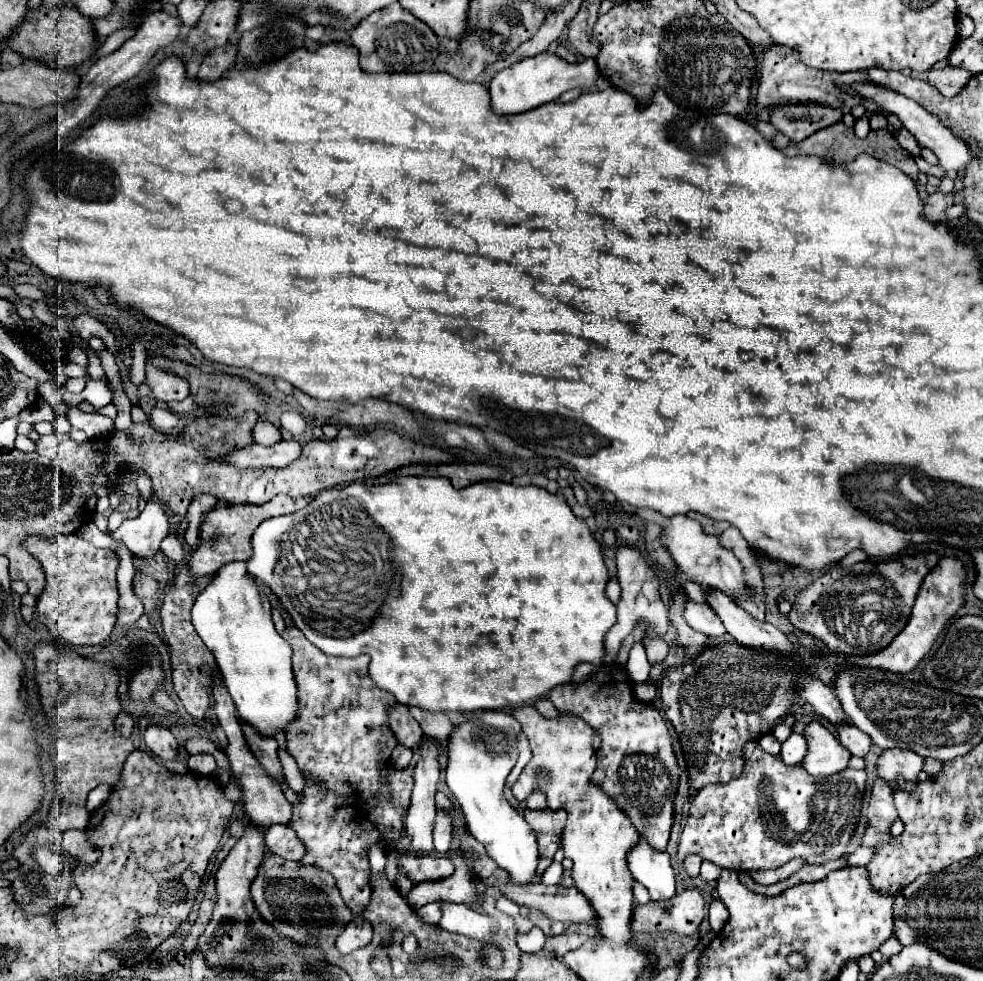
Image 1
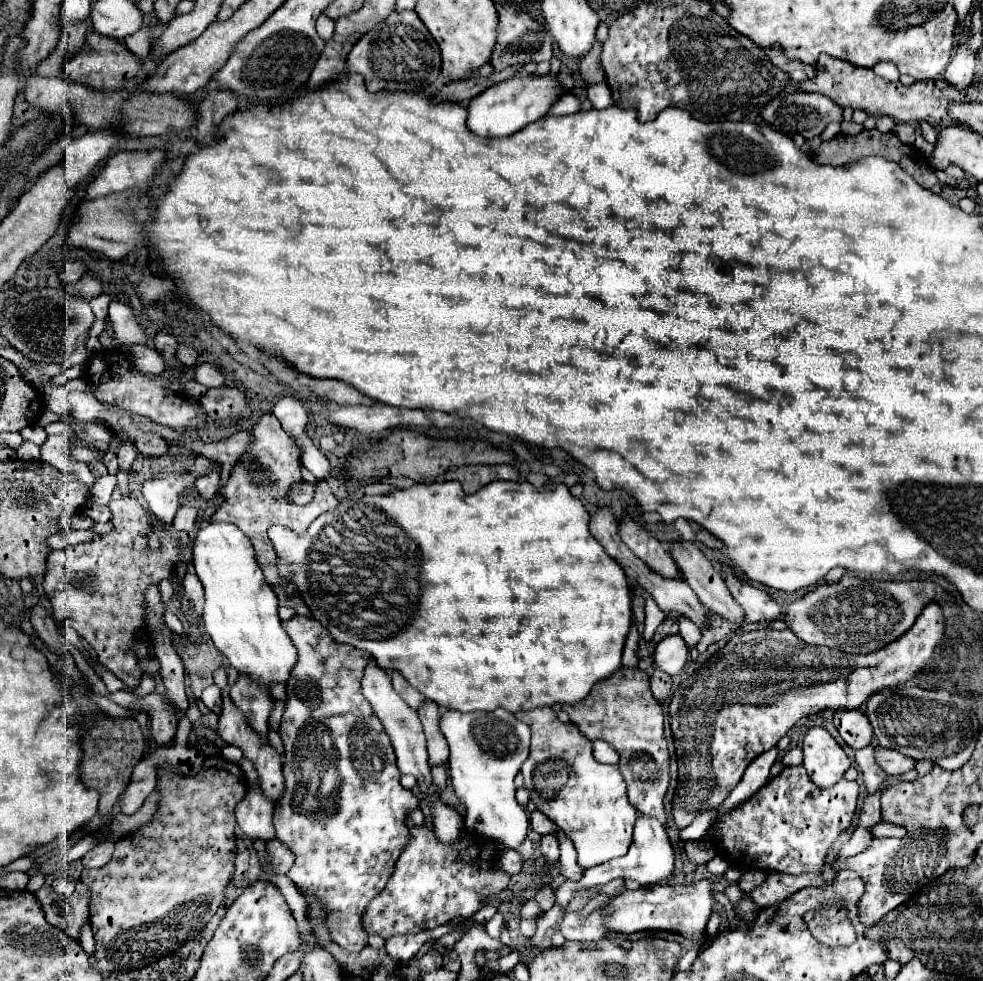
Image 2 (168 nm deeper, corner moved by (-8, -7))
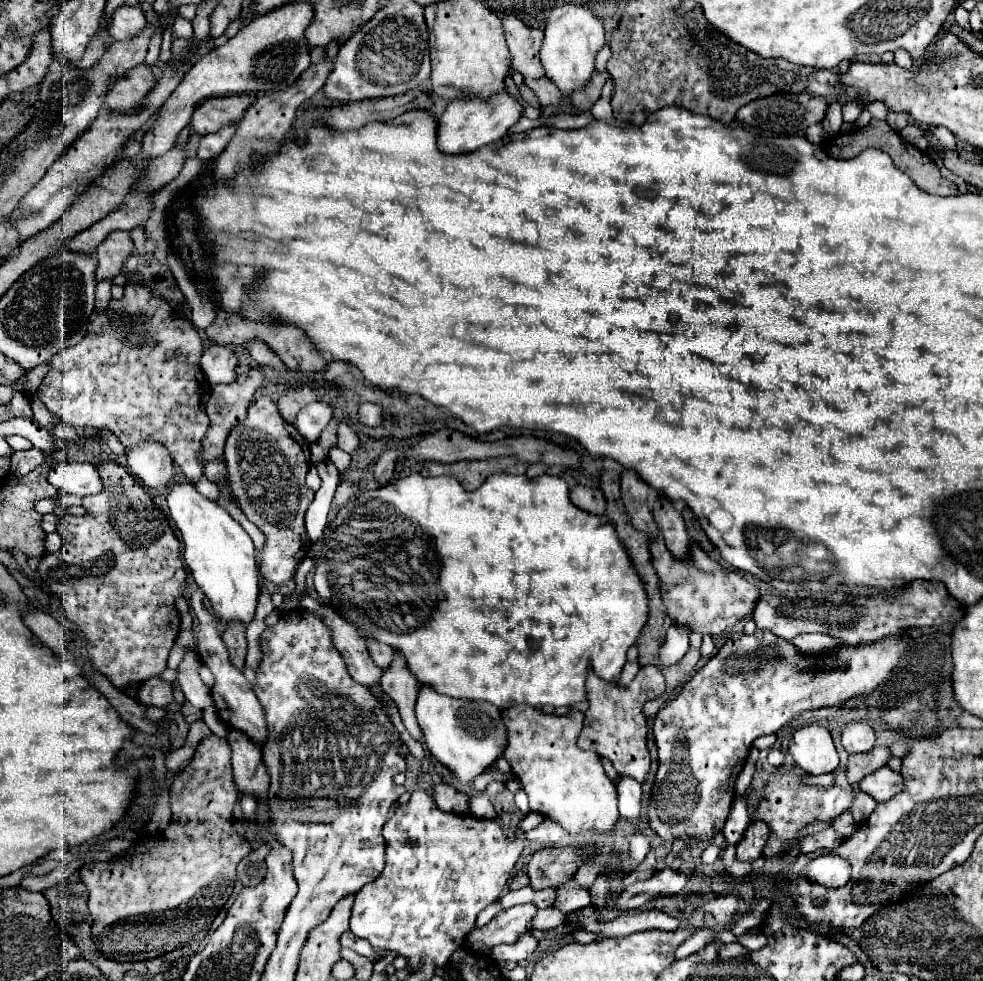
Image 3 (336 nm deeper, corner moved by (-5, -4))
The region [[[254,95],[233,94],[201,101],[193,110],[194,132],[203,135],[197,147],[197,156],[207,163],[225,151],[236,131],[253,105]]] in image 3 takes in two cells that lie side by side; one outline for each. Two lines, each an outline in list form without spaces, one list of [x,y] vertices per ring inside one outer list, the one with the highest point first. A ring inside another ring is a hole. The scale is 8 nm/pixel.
[[[246,93],[215,96],[201,101],[193,110],[191,123],[194,132],[206,136],[221,131],[229,124],[238,126],[253,102],[254,95]]]
[[[229,124],[222,127],[221,131],[203,136],[197,147],[198,158],[207,163],[207,161],[218,157],[220,153],[225,151],[226,146],[228,146],[228,142],[231,141],[235,131],[236,126],[234,124]]]

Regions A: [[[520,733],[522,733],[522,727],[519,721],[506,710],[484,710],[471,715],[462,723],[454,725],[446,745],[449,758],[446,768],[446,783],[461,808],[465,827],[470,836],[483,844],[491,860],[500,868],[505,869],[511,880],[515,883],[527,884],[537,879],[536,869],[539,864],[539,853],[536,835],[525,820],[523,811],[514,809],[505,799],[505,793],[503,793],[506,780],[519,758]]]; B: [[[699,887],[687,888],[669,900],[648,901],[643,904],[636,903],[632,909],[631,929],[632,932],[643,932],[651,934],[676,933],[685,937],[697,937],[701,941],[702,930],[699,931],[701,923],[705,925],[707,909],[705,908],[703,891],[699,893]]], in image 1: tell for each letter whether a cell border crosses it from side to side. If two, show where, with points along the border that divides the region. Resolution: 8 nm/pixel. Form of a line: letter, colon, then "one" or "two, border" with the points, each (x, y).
A: one
B: one

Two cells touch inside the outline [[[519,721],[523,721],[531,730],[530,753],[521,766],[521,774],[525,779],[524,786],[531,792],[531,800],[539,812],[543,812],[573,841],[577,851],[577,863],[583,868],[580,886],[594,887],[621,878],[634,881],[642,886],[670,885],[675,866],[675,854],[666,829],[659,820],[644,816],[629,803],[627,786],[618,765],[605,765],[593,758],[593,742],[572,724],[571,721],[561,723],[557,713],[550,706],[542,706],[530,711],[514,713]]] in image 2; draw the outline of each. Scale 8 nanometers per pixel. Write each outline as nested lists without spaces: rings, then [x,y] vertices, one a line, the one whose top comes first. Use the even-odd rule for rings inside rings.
[[[550,706],[514,713],[531,730],[530,753],[521,766],[524,786],[531,792],[531,800],[539,812],[543,812],[573,841],[577,851],[577,863],[583,870],[594,868],[609,860],[625,856],[633,840],[637,821],[637,809],[629,803],[627,786],[618,765],[605,765],[593,758],[593,742],[572,724],[561,723]]]
[[[637,811],[633,840],[627,854],[604,862],[594,868],[584,870],[580,886],[582,888],[594,887],[595,885],[610,882],[614,878],[637,882],[640,884],[640,887],[660,884],[670,885],[672,883],[669,880],[673,876],[673,871],[678,870],[678,866],[675,866],[675,854],[678,854],[678,851],[674,849],[671,843],[672,841],[669,840],[666,829],[663,829],[657,818],[644,816],[643,813]]]

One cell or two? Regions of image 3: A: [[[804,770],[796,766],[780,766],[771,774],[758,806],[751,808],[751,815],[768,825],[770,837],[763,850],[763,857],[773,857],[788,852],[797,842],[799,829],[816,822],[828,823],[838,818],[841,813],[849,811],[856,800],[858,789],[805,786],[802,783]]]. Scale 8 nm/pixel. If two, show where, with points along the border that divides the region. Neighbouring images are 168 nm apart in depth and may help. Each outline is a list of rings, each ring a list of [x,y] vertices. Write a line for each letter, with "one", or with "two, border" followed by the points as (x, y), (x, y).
A: one

